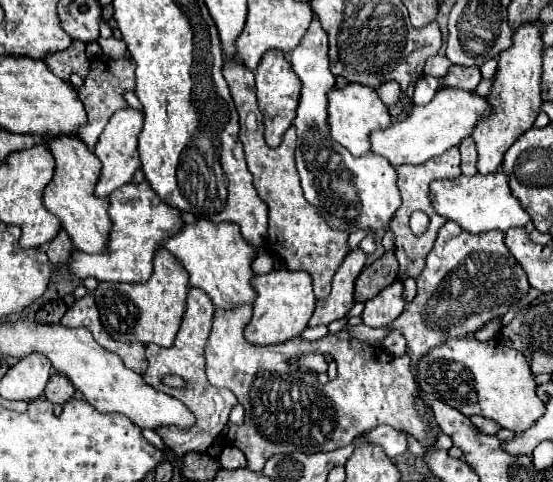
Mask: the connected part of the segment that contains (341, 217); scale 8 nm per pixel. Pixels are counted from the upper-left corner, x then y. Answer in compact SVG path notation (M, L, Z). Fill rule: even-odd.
M315 18L307 28L301 44L291 52L291 66L301 80L301 98L293 126L297 128L297 170L307 202L311 202L331 228L353 232L357 228L379 230L387 226L401 206L397 188L397 172L383 156L351 156L339 142L331 140L327 130L327 92L335 86L335 76L329 70L327 34Z

